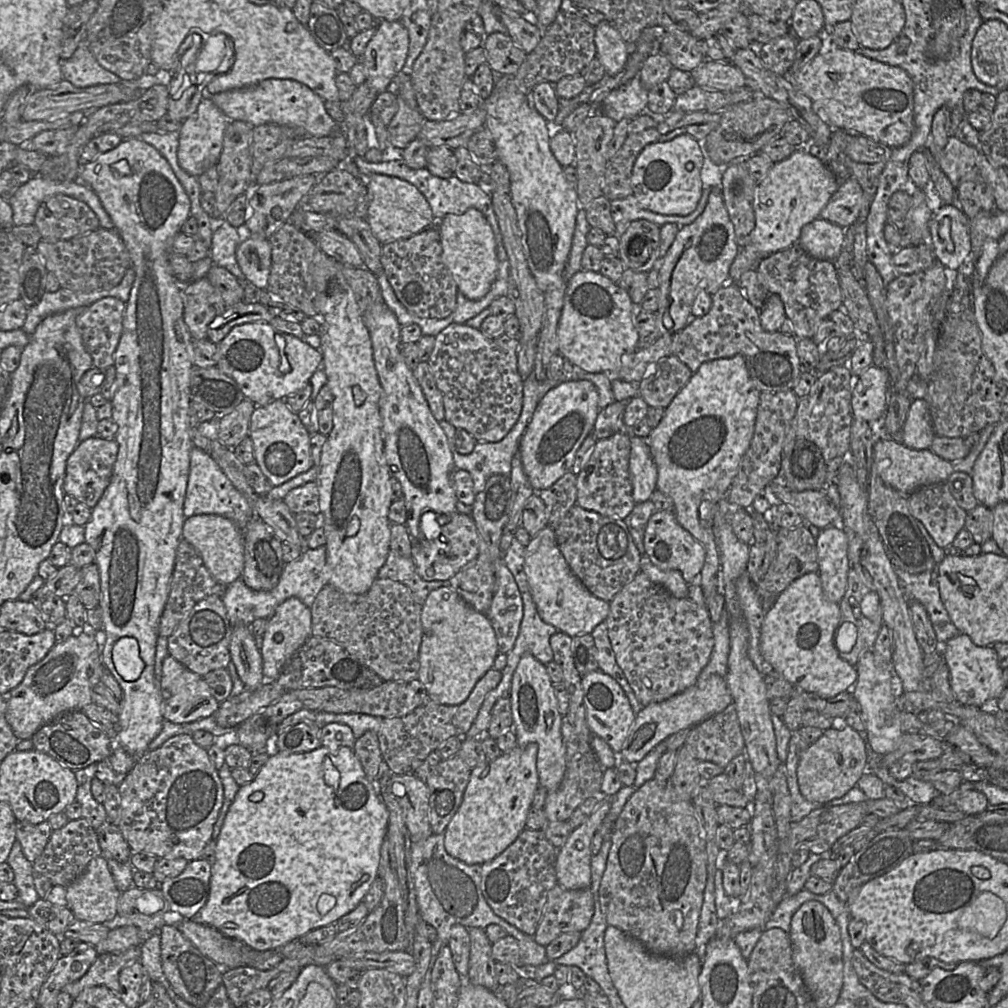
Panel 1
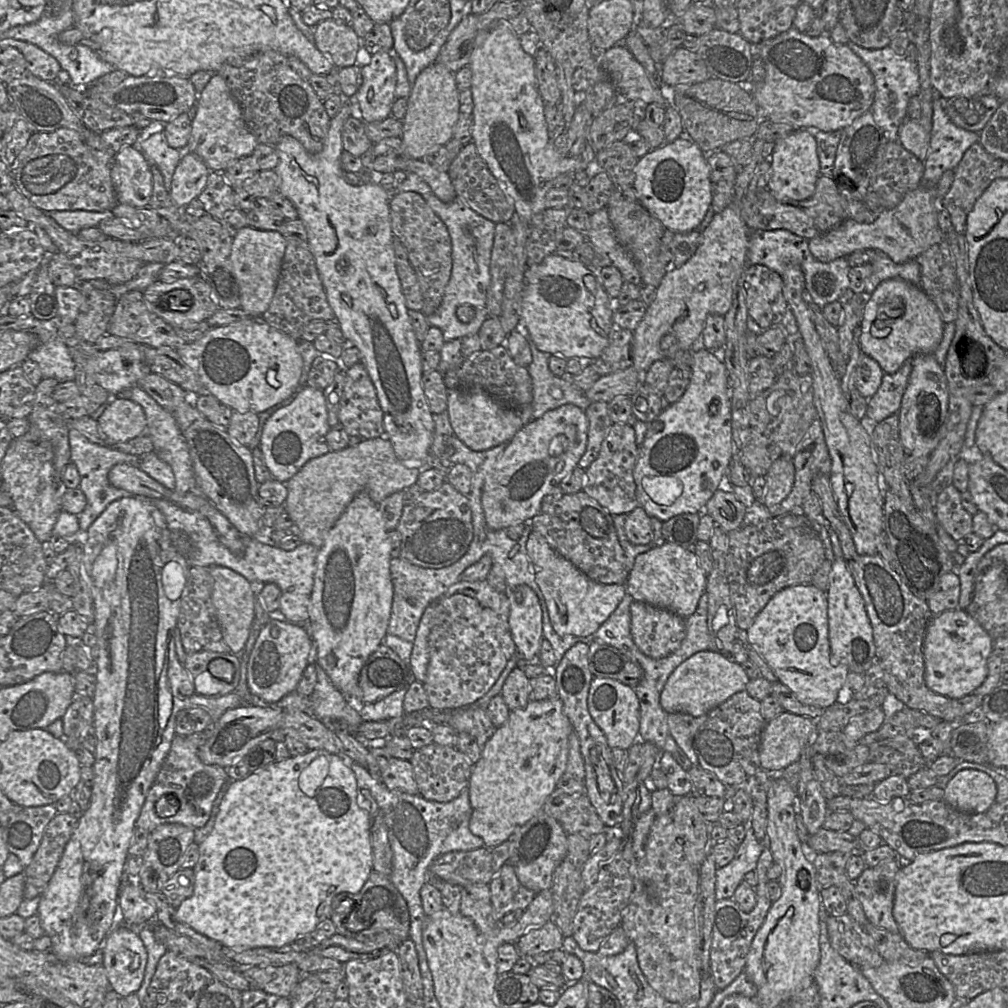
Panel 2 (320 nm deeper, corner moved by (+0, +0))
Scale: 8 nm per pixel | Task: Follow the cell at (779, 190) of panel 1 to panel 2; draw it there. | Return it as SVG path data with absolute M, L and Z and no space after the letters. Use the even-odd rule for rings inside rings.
M800 129L779 139L769 159L771 177L768 190L778 201L803 201L814 194L821 172L813 131Z

